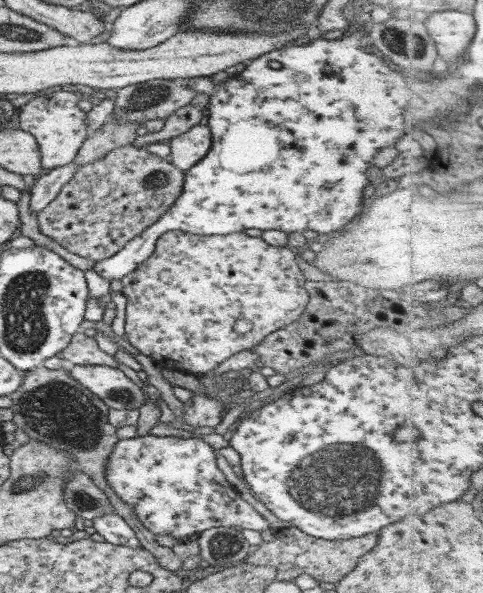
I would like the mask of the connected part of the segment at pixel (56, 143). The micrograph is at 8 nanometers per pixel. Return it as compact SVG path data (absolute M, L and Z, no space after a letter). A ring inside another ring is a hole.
M50 91L47 95L35 97L20 112L19 129L32 134L40 148L43 170L49 172L78 159L81 148L88 137L86 112L77 107L80 95L67 91Z

